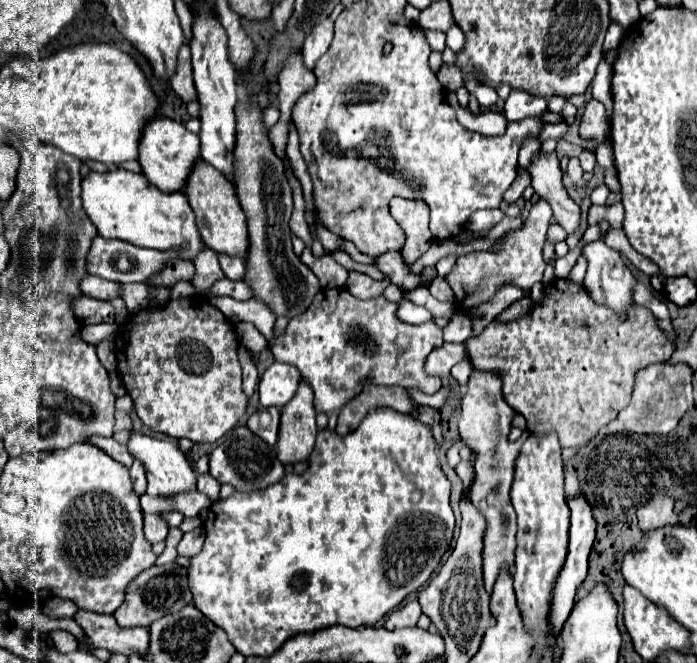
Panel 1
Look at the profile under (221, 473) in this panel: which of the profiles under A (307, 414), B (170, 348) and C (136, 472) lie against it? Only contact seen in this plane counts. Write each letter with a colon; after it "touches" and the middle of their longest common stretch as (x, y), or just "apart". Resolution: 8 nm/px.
A: touches (277, 458)
B: touches (231, 430)
C: apart

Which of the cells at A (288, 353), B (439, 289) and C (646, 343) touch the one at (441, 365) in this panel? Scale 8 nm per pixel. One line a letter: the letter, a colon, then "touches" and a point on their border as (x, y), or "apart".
A: touches (427, 358)
B: apart
C: touches (465, 350)

